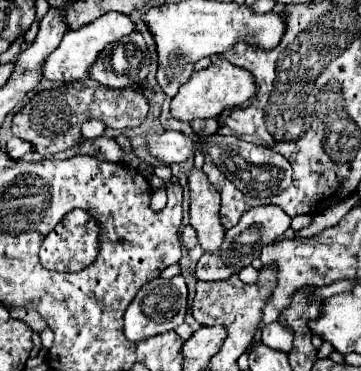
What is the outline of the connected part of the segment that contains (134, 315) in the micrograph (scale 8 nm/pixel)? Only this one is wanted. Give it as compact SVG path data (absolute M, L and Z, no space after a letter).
M176 275L172 279L152 279L150 283L146 283L136 299L130 303L130 307L124 313L124 335L128 341L132 343L140 343L148 337L172 331L174 327L184 323L184 315L186 315L186 307L188 307L188 289L186 289L186 281L182 275Z

